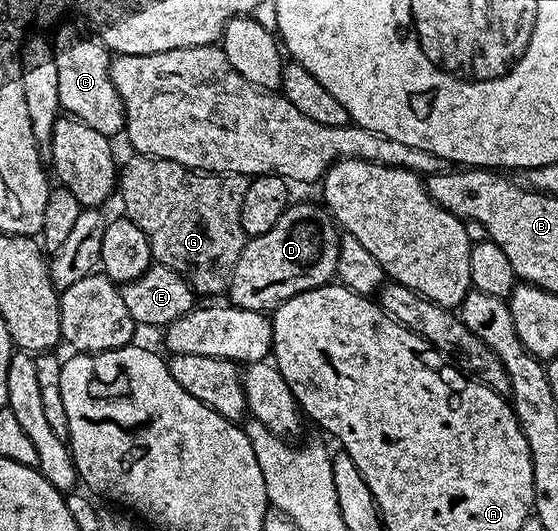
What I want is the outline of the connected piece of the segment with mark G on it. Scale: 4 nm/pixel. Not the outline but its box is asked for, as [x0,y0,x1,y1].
[116,154,248,296]

